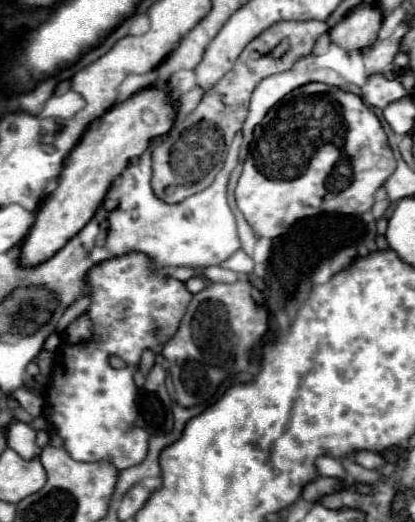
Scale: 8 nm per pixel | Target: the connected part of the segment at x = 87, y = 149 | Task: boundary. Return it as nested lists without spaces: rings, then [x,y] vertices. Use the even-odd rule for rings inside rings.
[[[166,87],[160,91],[142,89],[124,103],[114,105],[102,117],[94,119],[88,131],[82,135],[80,145],[74,147],[66,159],[66,167],[58,177],[58,187],[48,195],[38,209],[36,221],[20,245],[20,265],[36,267],[48,261],[60,251],[96,213],[102,205],[114,177],[118,177],[128,165],[130,155],[142,155],[154,137],[166,135],[174,121],[174,107],[166,95]]]

